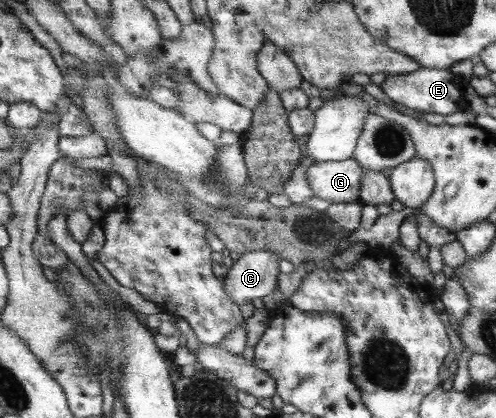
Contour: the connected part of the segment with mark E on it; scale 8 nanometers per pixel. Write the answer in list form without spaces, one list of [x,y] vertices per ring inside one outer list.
[[[421,68],[410,74],[391,75],[380,85],[382,91],[393,102],[419,112],[437,113],[437,115],[453,115],[457,111],[470,109],[470,101],[465,96],[465,81],[453,74],[450,68],[429,69]]]

